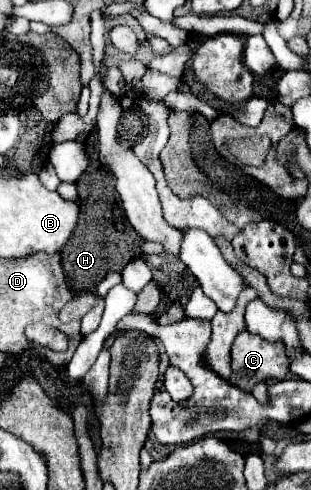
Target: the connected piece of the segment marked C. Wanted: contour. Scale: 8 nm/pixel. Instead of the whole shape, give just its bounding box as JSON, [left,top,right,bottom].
[227,331,291,391]

